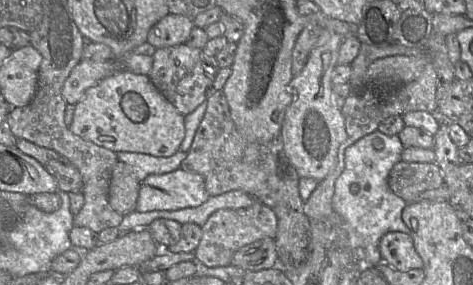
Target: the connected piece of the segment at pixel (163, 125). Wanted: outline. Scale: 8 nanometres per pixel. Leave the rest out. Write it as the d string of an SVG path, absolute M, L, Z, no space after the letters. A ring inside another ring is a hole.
M120 70L89 88L75 105L71 133L113 152L135 152L155 157L175 154L185 137L184 116L158 91L146 75Z

